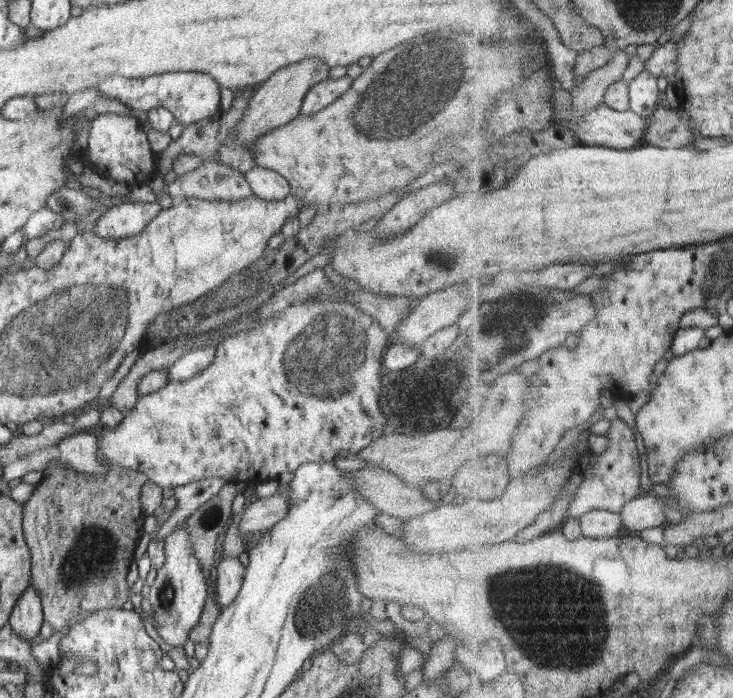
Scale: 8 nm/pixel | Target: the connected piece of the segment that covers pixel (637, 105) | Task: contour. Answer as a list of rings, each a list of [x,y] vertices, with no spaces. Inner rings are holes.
[[[644,69],[631,81],[632,110],[646,118],[652,118],[660,109],[658,103],[662,100],[662,90],[658,78],[654,72]]]

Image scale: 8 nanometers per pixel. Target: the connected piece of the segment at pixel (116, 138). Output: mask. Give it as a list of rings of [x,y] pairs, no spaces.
[[[98,114],[90,123],[88,146],[85,150],[88,167],[95,173],[129,185],[140,183],[140,176],[150,182],[157,175],[154,166],[155,153],[151,149],[147,134],[138,119],[129,115]]]

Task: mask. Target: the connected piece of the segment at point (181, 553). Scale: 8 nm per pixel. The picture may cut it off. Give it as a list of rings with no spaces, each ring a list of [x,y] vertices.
[[[186,525],[176,528],[172,535],[168,535],[164,546],[166,562],[157,570],[158,576],[150,588],[148,601],[154,610],[154,615],[151,615],[154,617],[155,630],[163,641],[168,643],[168,646],[184,647],[189,631],[198,624],[203,606],[208,600],[207,573],[198,566],[198,560],[194,557]]]

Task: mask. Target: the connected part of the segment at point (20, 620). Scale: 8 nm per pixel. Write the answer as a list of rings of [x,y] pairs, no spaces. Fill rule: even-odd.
[[[30,585],[16,602],[9,623],[24,640],[31,642],[39,636],[44,621],[40,594],[34,586]]]

